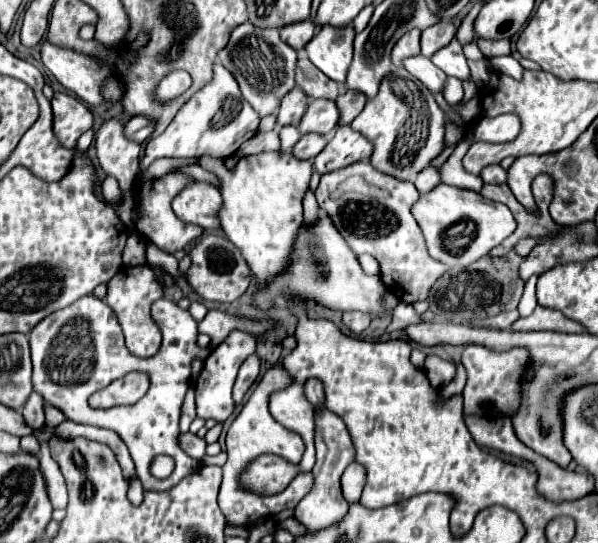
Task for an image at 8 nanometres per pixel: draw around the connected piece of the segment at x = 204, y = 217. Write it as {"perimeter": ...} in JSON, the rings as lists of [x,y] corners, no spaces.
{"perimeter":[[[194,181],[172,201],[178,219],[204,227],[206,231],[220,231],[218,211],[222,209],[222,195],[208,183]]]}

